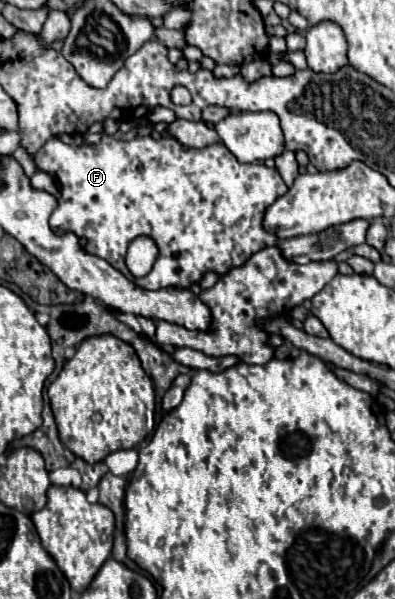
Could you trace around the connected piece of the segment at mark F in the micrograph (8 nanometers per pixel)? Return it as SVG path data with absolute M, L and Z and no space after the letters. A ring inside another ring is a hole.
M104 134L98 144L92 146L70 146L56 138L48 140L36 152L36 164L42 172L52 174L60 184L60 204L50 216L50 226L58 232L72 230L76 236L86 238L86 252L104 258L116 270L120 270L128 280L144 290L158 290L158 288L188 288L190 284L198 282L204 272L212 270L216 274L224 274L230 268L242 264L254 252L278 244L282 254L296 262L318 262L330 260L336 254L354 248L366 240L366 230L370 226L368 220L350 220L346 224L328 228L324 232L312 236L296 236L288 240L278 240L274 234L268 234L262 228L262 212L282 194L288 192L288 186L280 178L280 174L264 164L242 164L234 158L234 154L224 144L212 144L210 148L186 150L174 138L160 138L154 140L150 136L134 138L134 140L118 140L114 136ZM136 236L152 236L158 244L158 260L150 274L144 278L134 278L124 264L126 248Z

